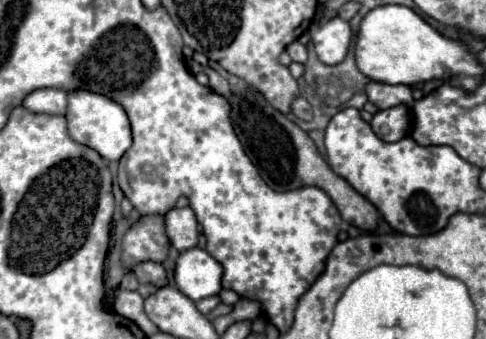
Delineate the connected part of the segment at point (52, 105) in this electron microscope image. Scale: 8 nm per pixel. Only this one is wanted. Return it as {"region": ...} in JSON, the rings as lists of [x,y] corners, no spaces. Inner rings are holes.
{"region":[[[44,88],[44,90],[34,90],[28,94],[22,102],[22,106],[34,114],[58,114],[62,116],[66,112],[66,92],[54,90],[54,88]]]}

